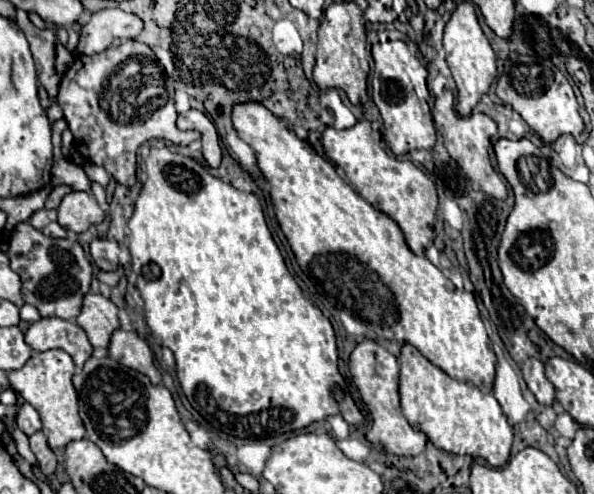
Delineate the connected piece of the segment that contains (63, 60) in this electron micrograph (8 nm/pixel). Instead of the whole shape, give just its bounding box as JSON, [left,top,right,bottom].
[55,41,75,74]

